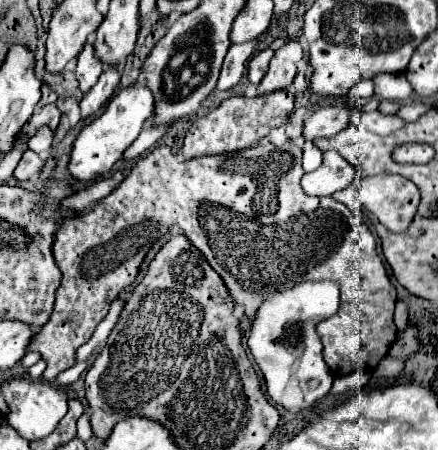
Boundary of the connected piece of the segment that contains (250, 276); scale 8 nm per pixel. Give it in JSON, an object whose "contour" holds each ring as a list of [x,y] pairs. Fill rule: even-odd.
{"contour":[[[286,141],[280,147],[268,143],[238,153],[200,157],[194,161],[178,161],[170,147],[156,147],[152,153],[148,153],[148,157],[136,161],[118,189],[100,199],[82,217],[66,219],[56,233],[54,259],[64,277],[56,291],[50,321],[42,325],[28,345],[28,351],[40,353],[46,361],[46,371],[42,377],[54,383],[60,371],[74,365],[76,349],[90,341],[96,325],[108,315],[110,303],[118,297],[118,293],[134,283],[138,267],[152,243],[178,229],[204,253],[212,269],[222,277],[234,303],[244,305],[244,313],[250,323],[254,321],[264,299],[274,291],[288,289],[300,281],[336,281],[342,289],[342,305],[326,323],[322,321],[316,325],[324,345],[324,361],[334,375],[374,371],[396,339],[396,327],[392,323],[396,289],[376,253],[376,241],[360,215],[352,213],[346,205],[332,197],[308,197],[300,187],[302,175],[304,169],[300,149],[296,149],[292,141]]]}

